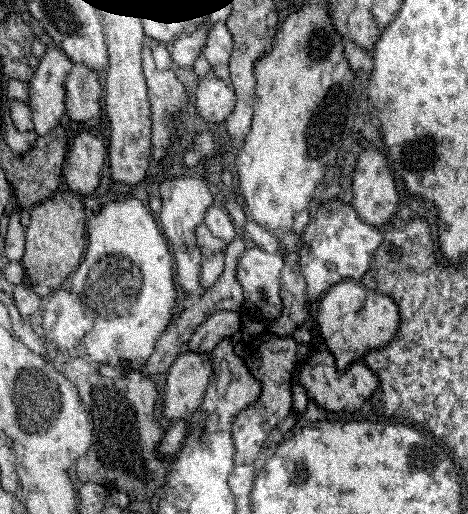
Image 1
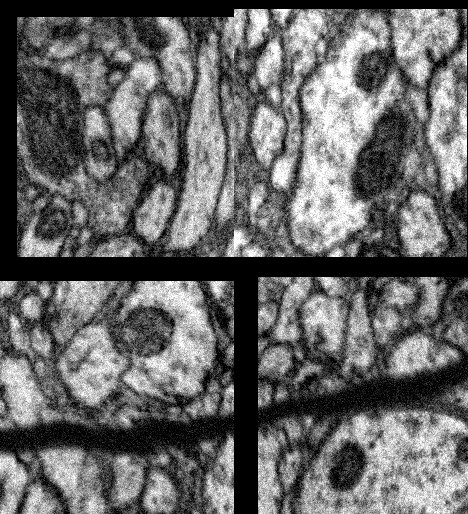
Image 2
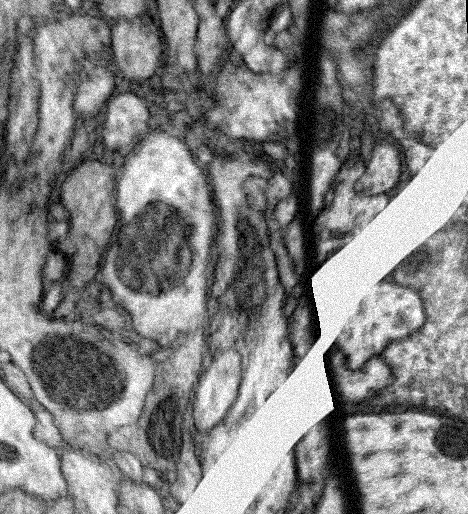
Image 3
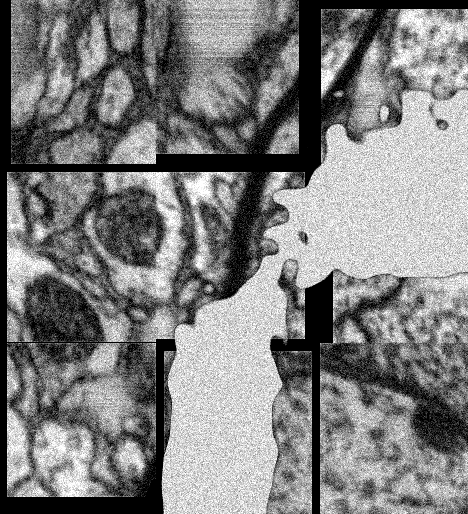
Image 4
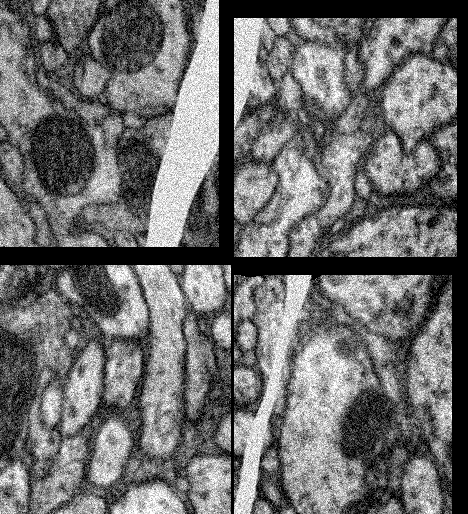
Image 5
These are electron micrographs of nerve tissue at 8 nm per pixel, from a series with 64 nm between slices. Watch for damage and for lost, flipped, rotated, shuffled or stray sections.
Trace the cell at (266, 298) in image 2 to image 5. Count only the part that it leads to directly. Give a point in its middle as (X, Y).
(267, 36)

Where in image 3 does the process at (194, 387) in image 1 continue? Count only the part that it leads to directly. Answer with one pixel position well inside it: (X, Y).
(215, 395)

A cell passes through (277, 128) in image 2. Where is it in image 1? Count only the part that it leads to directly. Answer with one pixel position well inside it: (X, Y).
(215, 99)

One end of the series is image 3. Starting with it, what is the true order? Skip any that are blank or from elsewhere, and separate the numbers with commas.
3, 4, 5, 1, 2

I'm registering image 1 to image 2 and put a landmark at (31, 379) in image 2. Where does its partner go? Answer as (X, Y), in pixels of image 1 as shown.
(9, 336)

